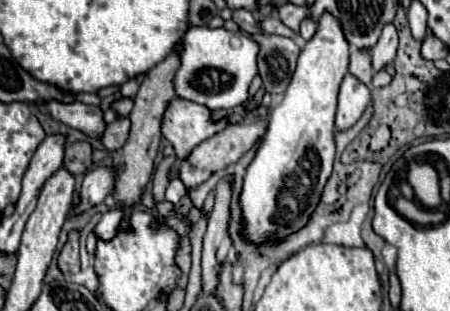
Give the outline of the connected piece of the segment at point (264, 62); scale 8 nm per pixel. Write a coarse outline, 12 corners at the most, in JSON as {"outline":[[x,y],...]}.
{"outline":[[255,32],[257,66],[267,94],[283,94],[299,46]]}

